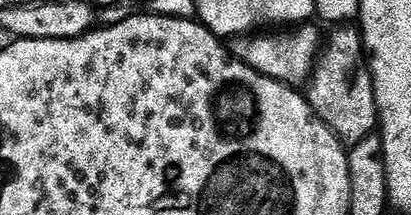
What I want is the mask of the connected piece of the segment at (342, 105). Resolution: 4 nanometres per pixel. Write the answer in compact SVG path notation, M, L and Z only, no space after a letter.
M341 26L338 32L328 33L323 47L317 53L313 75L307 81L307 99L313 113L331 129L346 146L363 142L379 128L377 99L373 89L373 73L367 59L365 42L353 26Z

